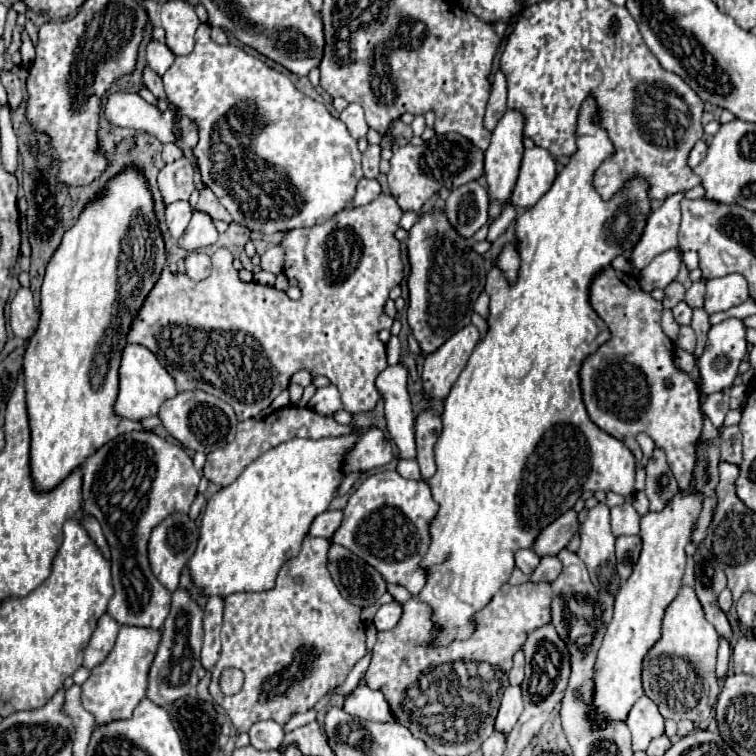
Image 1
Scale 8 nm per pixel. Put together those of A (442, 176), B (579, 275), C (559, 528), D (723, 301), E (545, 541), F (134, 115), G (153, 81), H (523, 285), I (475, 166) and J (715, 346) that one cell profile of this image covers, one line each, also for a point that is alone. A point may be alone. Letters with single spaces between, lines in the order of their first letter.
A I
B H
C E
D
F
G
J

